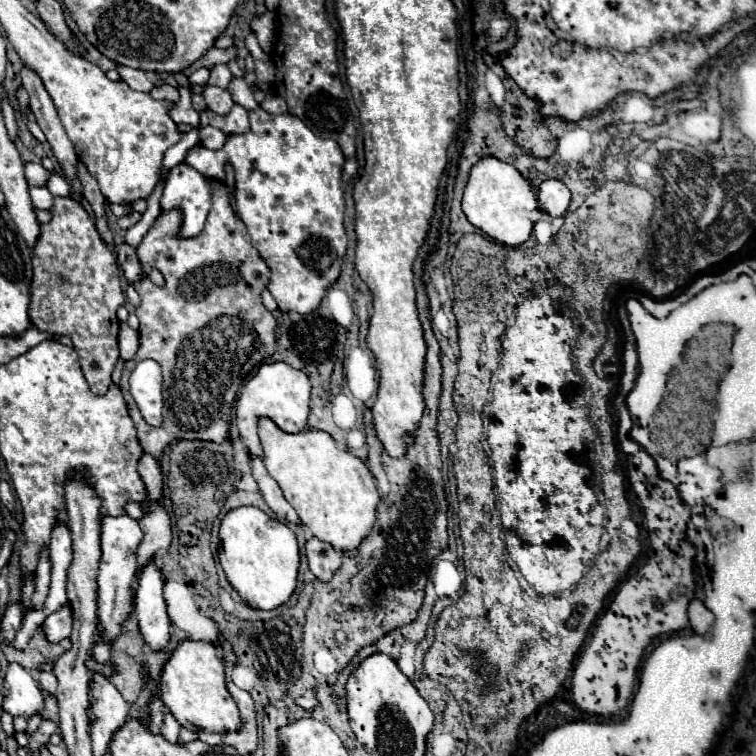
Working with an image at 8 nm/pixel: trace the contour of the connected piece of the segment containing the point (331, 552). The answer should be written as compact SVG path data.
M309 539L307 545L307 559L309 559L309 569L319 581L331 581L333 573L341 567L341 557L343 551L333 549L329 543L321 539Z

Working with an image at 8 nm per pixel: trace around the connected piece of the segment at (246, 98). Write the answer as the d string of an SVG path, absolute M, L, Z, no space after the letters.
M233 77L229 87L227 87L227 91L233 95L233 101L243 105L247 111L259 107L255 97L253 97L253 93L251 93L251 89L249 89L249 83L243 77Z

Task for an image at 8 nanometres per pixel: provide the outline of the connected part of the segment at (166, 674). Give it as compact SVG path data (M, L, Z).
M187 639L177 645L161 673L161 701L183 727L227 733L237 731L241 725L239 709L225 685L223 659L217 657L213 643Z

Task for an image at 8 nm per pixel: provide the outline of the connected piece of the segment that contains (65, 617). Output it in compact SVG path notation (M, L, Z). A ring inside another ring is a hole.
M65 603L59 611L51 613L45 619L43 625L45 625L49 641L61 641L61 639L69 637L71 631L73 631L73 611L71 611L71 605Z

